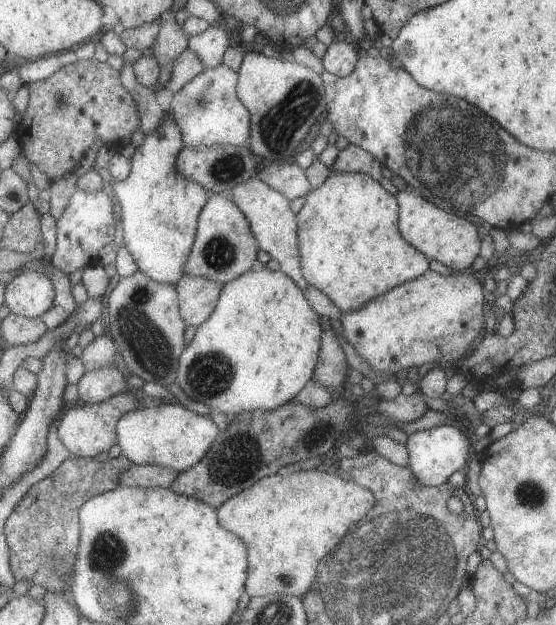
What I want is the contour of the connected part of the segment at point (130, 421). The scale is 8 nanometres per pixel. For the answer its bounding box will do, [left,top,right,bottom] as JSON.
[117,404,219,472]

